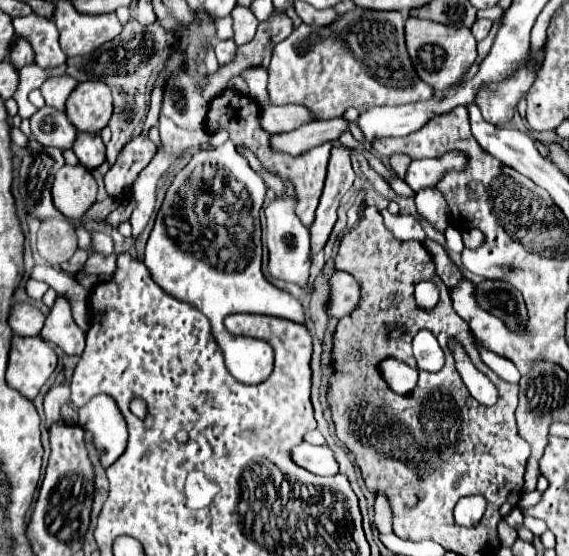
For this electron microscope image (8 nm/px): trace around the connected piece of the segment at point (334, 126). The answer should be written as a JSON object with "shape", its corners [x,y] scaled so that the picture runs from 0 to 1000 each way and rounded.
{"shape":[[[582,212],[582,216],[554,216],[543,223],[533,223],[522,234],[480,241],[473,248],[473,263],[483,273],[504,273],[511,281],[529,281],[554,266],[557,259],[568,259],[571,252],[589,252],[599,245],[599,237],[610,234],[606,212]]]}

